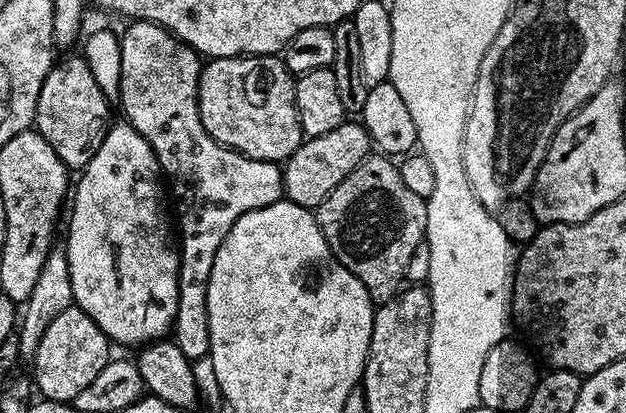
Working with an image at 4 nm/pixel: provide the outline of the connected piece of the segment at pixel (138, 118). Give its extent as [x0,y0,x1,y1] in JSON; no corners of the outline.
[119,21,284,360]

